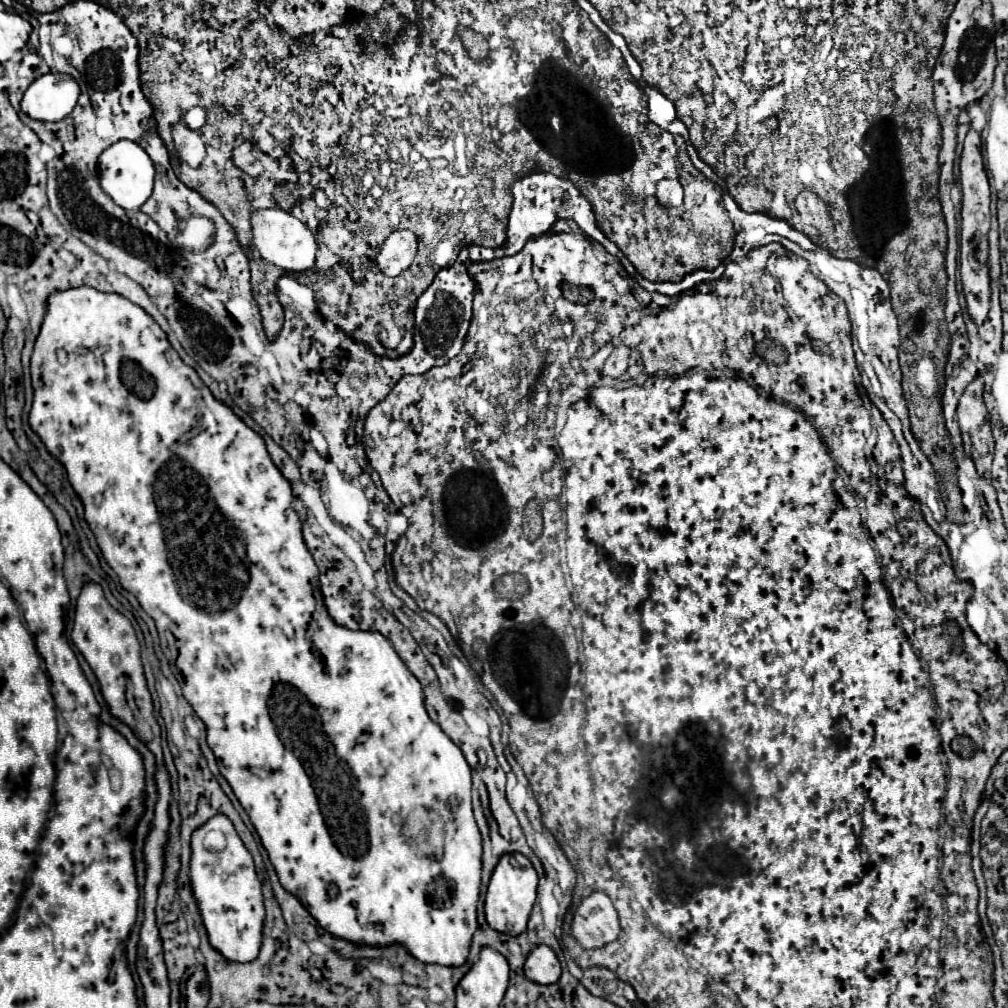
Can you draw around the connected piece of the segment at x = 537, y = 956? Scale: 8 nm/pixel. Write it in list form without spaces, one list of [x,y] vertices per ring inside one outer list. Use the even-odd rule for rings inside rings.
[[[537,945],[525,961],[525,975],[539,985],[557,983],[561,977],[561,965],[553,949],[547,945]]]

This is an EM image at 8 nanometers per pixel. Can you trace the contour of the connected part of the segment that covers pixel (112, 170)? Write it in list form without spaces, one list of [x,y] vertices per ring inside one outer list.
[[[117,141],[113,145],[109,145],[97,163],[97,171],[99,171],[99,183],[101,189],[123,209],[131,211],[131,209],[139,209],[153,191],[153,177],[155,177],[155,167],[153,161],[149,159],[149,155],[135,143],[135,141]]]

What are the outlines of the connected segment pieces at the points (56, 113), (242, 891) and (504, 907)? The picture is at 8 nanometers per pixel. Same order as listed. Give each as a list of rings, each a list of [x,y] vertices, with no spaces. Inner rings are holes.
[[[47,73],[35,79],[23,99],[21,111],[37,121],[61,121],[77,105],[79,85],[73,77],[61,73]]]
[[[225,815],[211,817],[203,827],[193,833],[191,839],[193,857],[191,857],[191,885],[193,895],[199,903],[203,923],[209,933],[209,943],[223,953],[229,961],[247,963],[259,955],[261,939],[263,939],[263,921],[265,921],[265,907],[261,895],[261,883],[255,873],[253,857],[239,839],[233,823]],[[207,831],[221,831],[225,835],[225,847],[221,851],[209,851],[203,845]]]
[[[521,853],[503,855],[491,875],[491,883],[485,897],[485,917],[491,929],[505,935],[521,935],[527,929],[527,921],[537,895],[537,873],[531,861]]]

